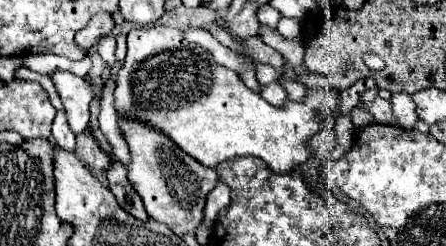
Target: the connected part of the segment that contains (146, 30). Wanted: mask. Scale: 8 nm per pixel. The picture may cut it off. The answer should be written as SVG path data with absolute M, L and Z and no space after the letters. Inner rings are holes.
M144 26L132 30L128 34L128 54L118 72L116 84L114 104L118 116L134 116L150 126L158 126L158 130L170 134L170 138L174 138L182 150L210 168L216 168L220 162L232 158L256 156L262 158L274 172L290 172L312 156L312 148L308 146L312 136L328 126L334 126L340 104L340 92L332 86L322 86L310 88L308 94L298 102L284 100L282 106L272 106L262 98L260 92L250 90L234 70L216 64L208 50L184 40L182 32L174 26ZM318 110L328 110L330 120L322 122L316 114Z

